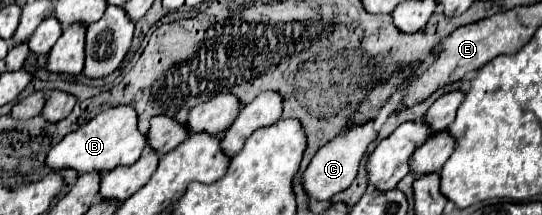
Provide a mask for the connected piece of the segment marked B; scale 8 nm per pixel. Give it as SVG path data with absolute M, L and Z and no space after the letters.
M117 106L103 110L91 122L79 130L67 134L59 144L55 144L45 158L45 166L51 170L71 168L77 172L99 172L105 174L117 166L131 166L139 160L141 152L147 148L147 138L137 130L137 114L133 106Z

